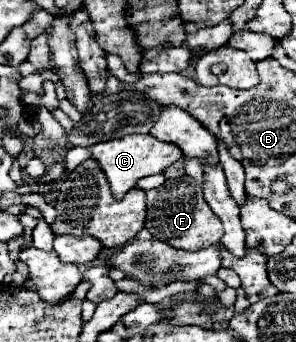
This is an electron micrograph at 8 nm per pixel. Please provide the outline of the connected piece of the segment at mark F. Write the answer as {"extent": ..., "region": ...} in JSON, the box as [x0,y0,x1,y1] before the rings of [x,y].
{"extent":[146,175,224,251],"region":[[[184,175],[182,181],[168,179],[164,185],[146,191],[146,197],[148,197],[146,229],[156,239],[186,251],[196,251],[196,249],[204,249],[204,247],[220,243],[220,237],[224,235],[222,223],[200,195],[194,197],[194,189],[196,187],[194,183],[190,183],[190,177]]]}

